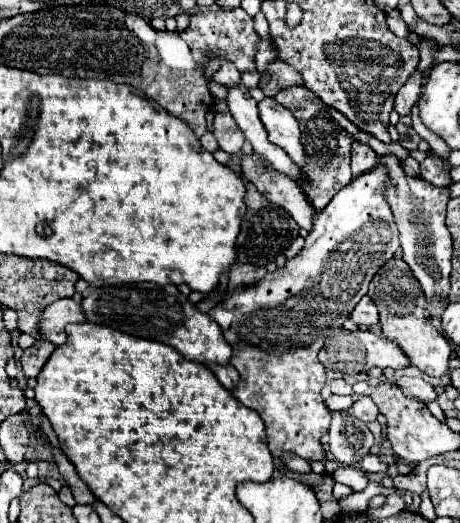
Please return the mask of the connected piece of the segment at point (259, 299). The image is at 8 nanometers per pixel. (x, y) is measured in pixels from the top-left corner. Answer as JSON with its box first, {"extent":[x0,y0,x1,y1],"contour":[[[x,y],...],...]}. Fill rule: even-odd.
{"extent":[209,164,399,462],"contour":[[[375,164],[375,168],[363,176],[355,176],[317,214],[313,230],[305,238],[303,250],[295,258],[287,260],[283,268],[277,268],[279,272],[285,272],[281,274],[283,280],[271,282],[269,286],[265,274],[261,282],[247,288],[237,288],[231,297],[222,300],[209,312],[210,316],[215,314],[213,318],[221,326],[225,340],[233,344],[231,364],[241,376],[239,384],[233,388],[233,396],[263,418],[267,444],[275,458],[281,458],[283,454],[297,454],[313,462],[323,462],[327,458],[321,436],[331,424],[331,412],[321,398],[321,388],[325,386],[325,368],[317,360],[317,354],[323,348],[329,330],[343,326],[357,302],[367,294],[367,286],[375,272],[379,272],[379,268],[391,260],[399,248],[399,230],[391,206],[383,196],[385,182],[387,168],[383,164]]]}

